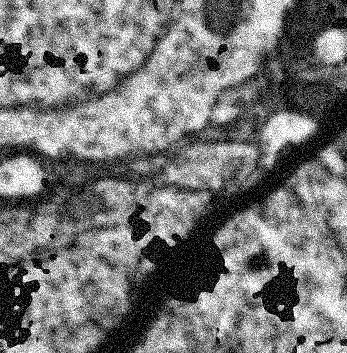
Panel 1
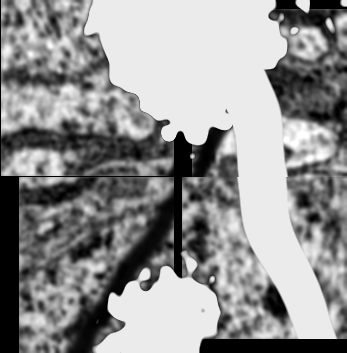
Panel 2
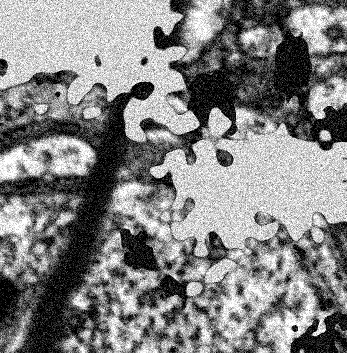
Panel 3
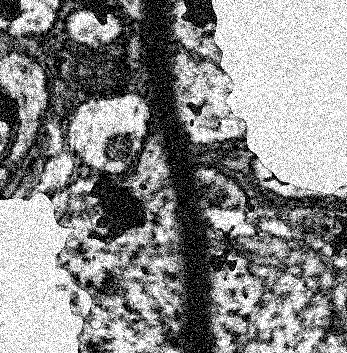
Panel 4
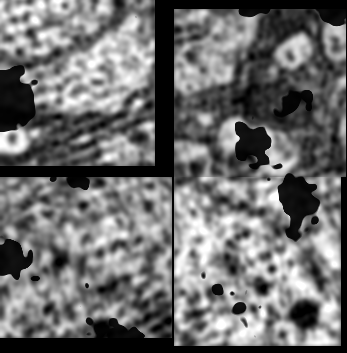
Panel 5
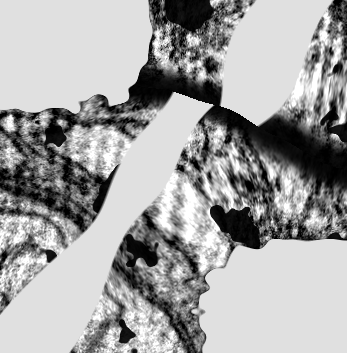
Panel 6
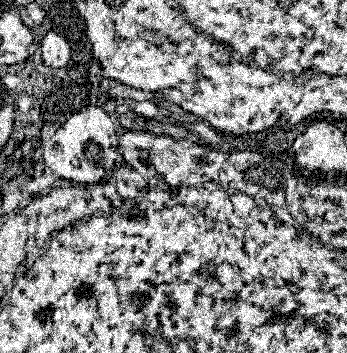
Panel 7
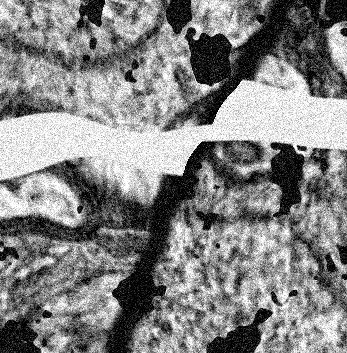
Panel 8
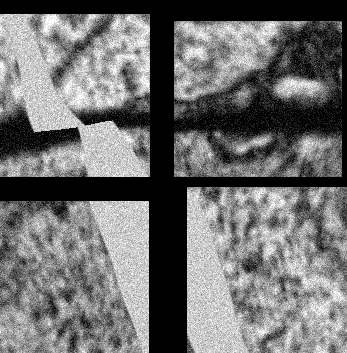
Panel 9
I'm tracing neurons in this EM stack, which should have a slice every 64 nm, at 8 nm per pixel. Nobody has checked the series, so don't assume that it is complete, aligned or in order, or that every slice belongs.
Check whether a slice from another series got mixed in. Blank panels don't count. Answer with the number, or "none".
6

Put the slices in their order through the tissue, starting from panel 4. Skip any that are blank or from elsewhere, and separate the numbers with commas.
4, 9, 8, 3, 2, 5, 7, 1

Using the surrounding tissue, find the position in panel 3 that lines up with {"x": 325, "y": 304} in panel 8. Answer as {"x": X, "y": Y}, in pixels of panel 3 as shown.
{"x": 312, "y": 304}

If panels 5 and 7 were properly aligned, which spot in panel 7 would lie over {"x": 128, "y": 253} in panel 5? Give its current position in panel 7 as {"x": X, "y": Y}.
{"x": 225, "y": 268}

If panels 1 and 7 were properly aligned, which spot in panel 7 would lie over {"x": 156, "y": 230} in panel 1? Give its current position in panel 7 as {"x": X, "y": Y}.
{"x": 225, "y": 224}

